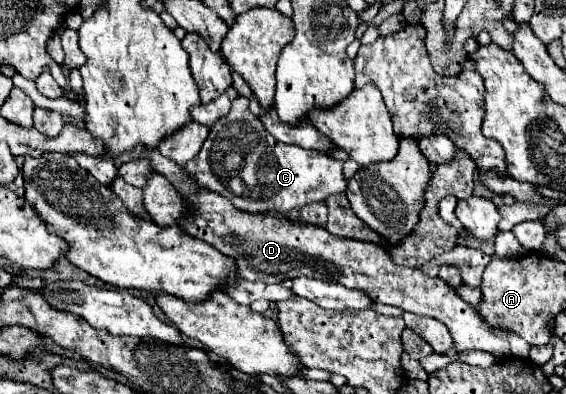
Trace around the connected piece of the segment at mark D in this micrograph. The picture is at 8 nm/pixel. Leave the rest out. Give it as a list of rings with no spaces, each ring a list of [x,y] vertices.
[[[151,151],[151,155],[141,157],[147,157],[157,173],[171,179],[171,183],[175,183],[175,187],[193,207],[193,213],[179,221],[183,231],[195,235],[197,239],[203,239],[217,251],[223,251],[223,255],[233,257],[243,279],[261,283],[283,283],[285,279],[313,277],[329,283],[341,283],[349,289],[359,287],[379,303],[395,305],[403,311],[427,315],[445,323],[453,335],[457,351],[481,349],[495,355],[497,359],[507,359],[511,355],[509,343],[503,341],[495,333],[493,325],[489,325],[473,305],[461,299],[453,287],[449,287],[439,277],[425,275],[421,269],[405,269],[395,265],[391,261],[391,255],[381,245],[335,237],[323,227],[297,225],[287,219],[275,219],[271,215],[247,215],[245,211],[235,209],[233,203],[223,199],[221,195],[215,195],[191,183],[183,167],[171,163],[171,159],[163,159],[159,151]]]

